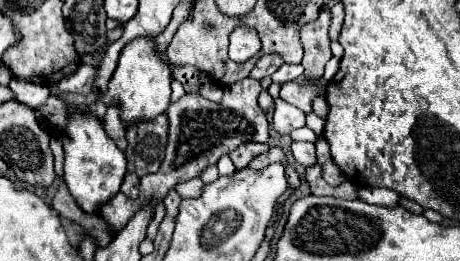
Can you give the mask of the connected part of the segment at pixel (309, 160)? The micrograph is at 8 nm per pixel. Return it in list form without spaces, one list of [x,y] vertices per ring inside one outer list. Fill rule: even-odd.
[[[295,141],[291,145],[291,151],[296,161],[304,167],[313,166],[317,162],[315,145],[311,142]]]

